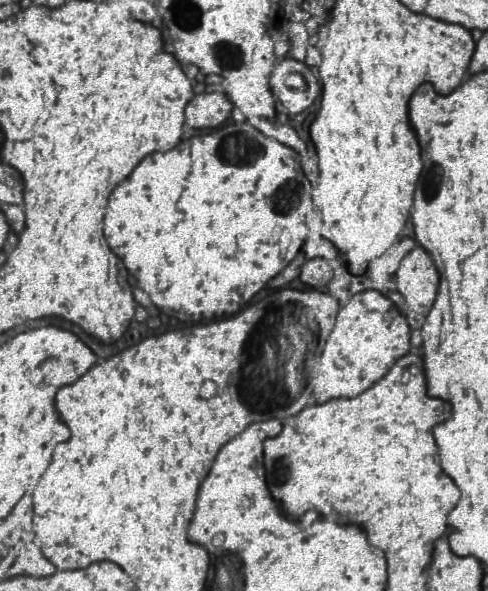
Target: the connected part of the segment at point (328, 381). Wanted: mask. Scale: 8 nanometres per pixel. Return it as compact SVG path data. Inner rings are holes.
M367 290L363 294L355 294L345 306L339 302L339 312L337 310L327 342L319 354L309 356L312 362L305 362L309 396L301 394L301 410L308 405L323 404L333 398L353 398L365 392L365 388L381 380L381 376L385 376L401 356L409 354L409 334L411 328L407 320L381 292Z

